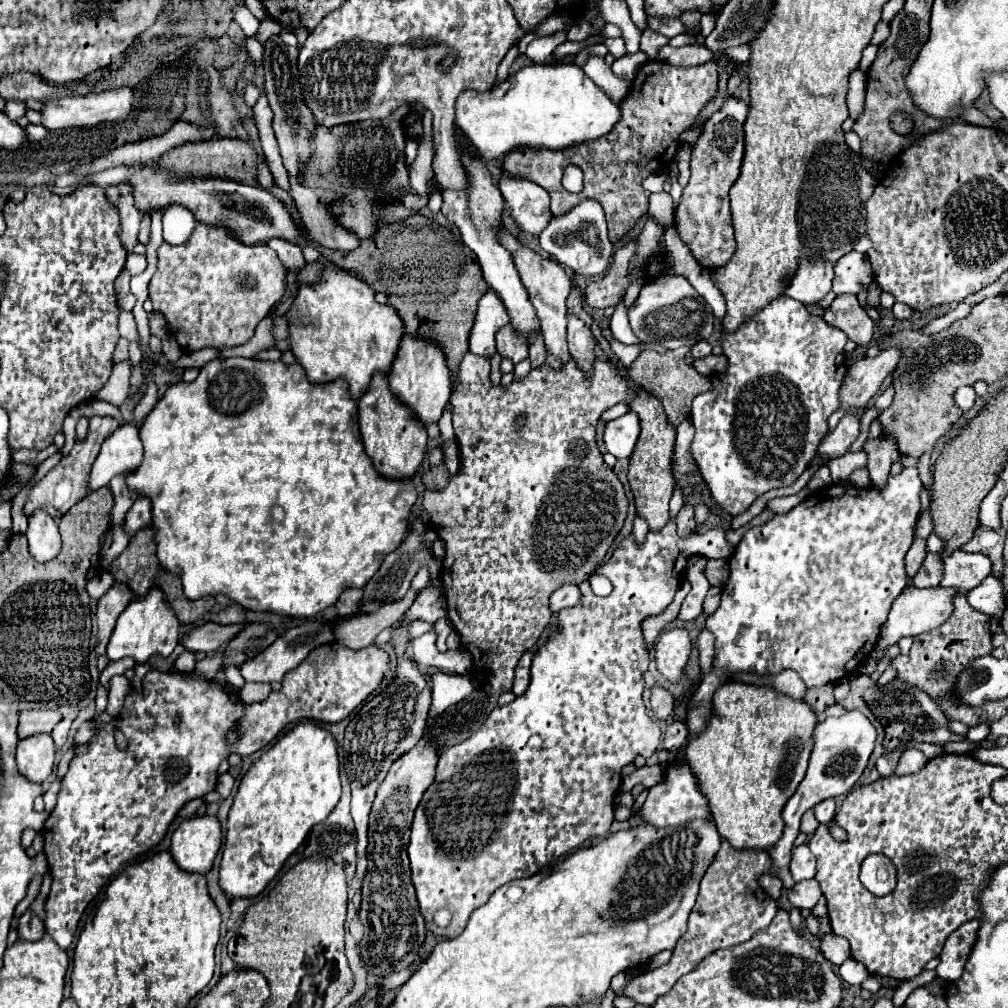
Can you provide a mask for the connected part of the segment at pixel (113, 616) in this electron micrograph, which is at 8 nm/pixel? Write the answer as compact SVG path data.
M115 583L99 599L99 605L97 605L97 627L99 627L99 631L97 631L97 645L95 645L97 655L105 655L107 643L109 643L113 629L115 629L115 623L117 623L119 615L127 609L131 599L133 599L133 593L123 583Z

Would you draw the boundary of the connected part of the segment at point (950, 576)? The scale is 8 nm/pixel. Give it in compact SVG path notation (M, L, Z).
M955 551L945 559L945 567L939 587L951 587L957 593L971 591L991 573L991 561L983 553Z

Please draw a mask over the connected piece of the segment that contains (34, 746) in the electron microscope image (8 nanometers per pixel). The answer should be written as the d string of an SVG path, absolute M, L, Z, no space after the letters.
M33 735L17 745L17 769L31 783L41 785L53 771L55 747L51 735Z

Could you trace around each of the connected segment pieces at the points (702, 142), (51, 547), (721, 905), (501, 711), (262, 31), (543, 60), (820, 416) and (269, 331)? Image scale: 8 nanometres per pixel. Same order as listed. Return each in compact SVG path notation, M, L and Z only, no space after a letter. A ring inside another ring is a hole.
M729 97L721 111L717 111L709 119L709 123L703 125L699 139L691 147L689 185L683 189L683 199L675 209L675 225L681 241L707 269L725 265L737 249L729 209L729 189L739 177L743 159L743 123L747 119L747 113L749 107L741 99Z
M35 511L29 517L29 527L27 527L27 539L29 539L29 551L31 557L37 563L47 563L55 559L61 551L61 535L57 529L57 523L51 515L45 511Z
M723 839L715 859L711 861L711 867L705 871L701 879L699 897L689 915L687 931L679 937L671 961L659 969L647 971L641 977L633 979L627 985L625 995L641 1005L653 1005L659 995L671 991L671 987L679 977L691 973L701 963L701 959L719 949L739 945L751 939L757 931L767 929L779 909L777 901L759 883L759 875L765 875L769 871L771 871L771 857L765 851L759 853L747 849L737 851Z
M669 521L663 531L649 531L647 533L647 541L643 547L637 547L633 537L629 535L627 539L621 541L619 549L615 549L615 553L611 555L611 559L607 563L603 563L597 573L609 577L613 591L607 597L597 597L589 585L589 581L581 583L579 589L583 593L583 599L579 605L569 607L559 611L559 629L555 633L549 635L549 641L545 645L539 647L539 651L535 653L533 665L531 665L531 685L527 687L527 691L523 695L517 697L517 701L513 701L507 707L495 707L491 711L491 715L487 717L487 721L481 725L481 729L469 737L463 743L457 743L449 749L445 749L439 755L439 763L437 763L437 775L435 775L435 783L425 791L417 811L415 811L415 819L411 825L411 839L409 839L409 861L411 861L411 879L417 891L417 901L421 907L421 913L425 917L427 929L437 935L437 937L457 937L463 929L465 923L469 919L469 915L479 909L481 905L485 905L489 901L489 897L505 883L513 881L513 879L525 879L531 877L535 873L539 873L545 865L553 863L555 859L563 857L565 853L577 849L581 843L585 843L591 837L605 837L609 833L609 827L613 823L613 811L615 811L615 793L621 787L621 769L629 763L633 763L633 759L637 755L643 757L651 757L657 747L659 747L659 739L661 739L661 729L659 725L647 715L647 709L641 701L641 693L643 693L643 673L649 667L649 649L643 637L643 629L641 623L643 619L651 617L651 615L659 615L665 611L665 607L673 601L675 591L681 585L681 579L685 575L685 563L689 557L693 555L701 555L707 559L721 559L721 557L729 557L731 555L731 547L725 541L725 531L721 529L711 529L707 533L693 533L689 539L681 539L677 535L677 525L675 521ZM439 909L449 909L451 911L451 923L441 929L439 925L435 925L433 915Z
M265 18L260 24L257 35L255 37L251 37L251 39L263 44L270 36L279 34L280 31L281 26L278 22L273 19L271 20L270 18Z
M559 31L559 33L555 33L553 37L537 37L537 39L533 39L533 41L527 45L525 55L535 64L558 64L557 61L553 61L549 55L551 55L551 51L555 49L555 45L559 45L559 43L563 43L563 41L565 41L565 31Z
M783 295L751 321L745 321L735 333L723 333L721 339L729 367L723 373L711 375L713 389L709 393L693 399L691 421L695 439L691 451L715 503L737 517L765 491L793 485L817 455L817 445L827 431L827 419L839 405L837 393L847 373L843 355L847 337L821 317L811 315L803 303Z
M265 317L257 329L255 329L255 335L245 343L245 345L239 345L239 347L231 347L231 349L221 349L221 357L255 357L257 353L269 349L269 347L275 347L275 337L273 337L273 319L271 317Z

